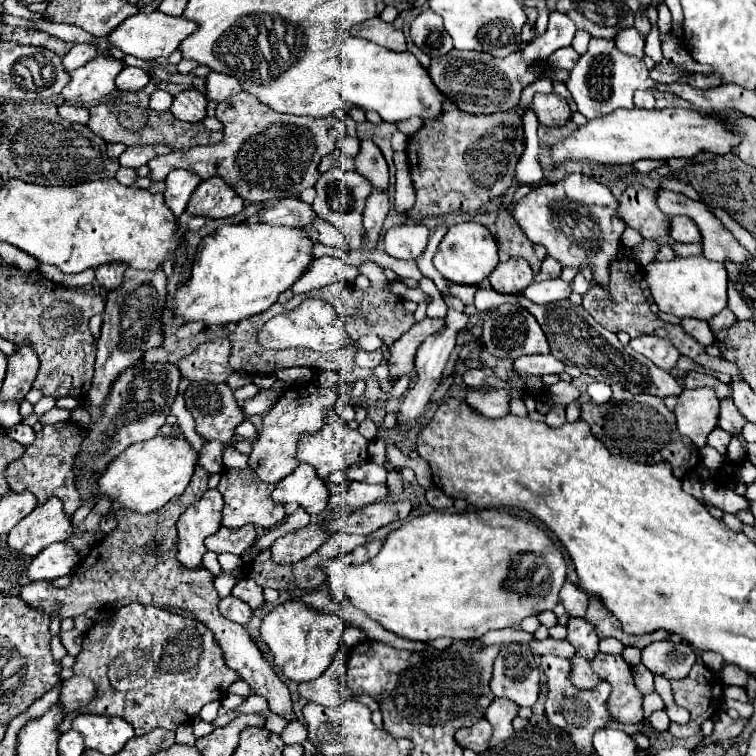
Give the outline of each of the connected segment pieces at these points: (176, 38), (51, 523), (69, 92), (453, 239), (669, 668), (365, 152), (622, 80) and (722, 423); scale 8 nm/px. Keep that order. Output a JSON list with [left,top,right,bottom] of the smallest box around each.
[[108,12,196,60],[8,498,72,556],[62,54,124,104],[434,222,498,284],[640,642,696,680],[354,140,388,190],[566,38,656,120],[718,397,747,434]]

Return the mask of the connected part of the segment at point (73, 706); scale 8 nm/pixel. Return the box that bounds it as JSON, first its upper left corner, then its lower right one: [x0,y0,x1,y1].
[60,676,96,712]

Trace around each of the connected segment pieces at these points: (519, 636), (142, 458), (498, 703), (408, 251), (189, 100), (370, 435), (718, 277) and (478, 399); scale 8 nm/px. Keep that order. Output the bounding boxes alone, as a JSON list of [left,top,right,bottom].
[[480,628,532,644],[100,436,198,514],[484,700,518,748],[384,224,430,260],[170,88,208,122],[358,418,378,440],[644,256,726,320],[466,388,510,418]]

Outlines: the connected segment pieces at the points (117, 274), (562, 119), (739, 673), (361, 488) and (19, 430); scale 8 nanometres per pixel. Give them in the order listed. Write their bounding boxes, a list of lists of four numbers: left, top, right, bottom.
[[96,264,126,292],[532,94,572,126],[720,664,748,686],[346,482,388,510],[8,424,36,446]]

